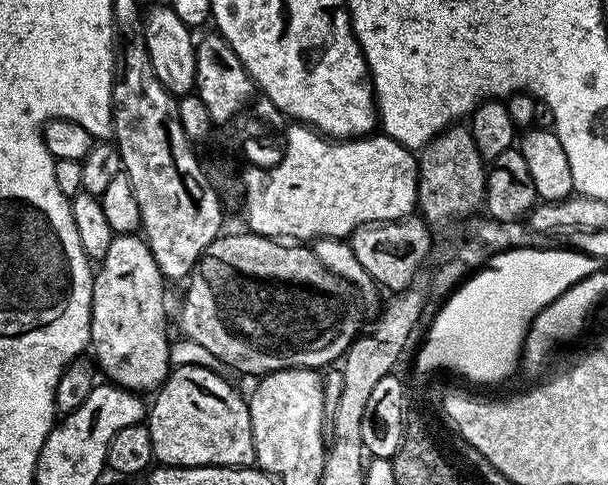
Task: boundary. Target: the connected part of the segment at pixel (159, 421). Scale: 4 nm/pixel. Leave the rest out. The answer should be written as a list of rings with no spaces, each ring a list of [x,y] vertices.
[[[174,366],[148,406],[152,452],[163,466],[255,465],[249,401],[218,370]]]

